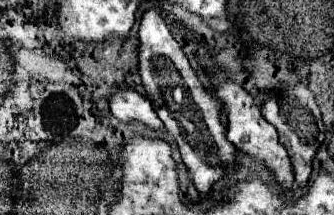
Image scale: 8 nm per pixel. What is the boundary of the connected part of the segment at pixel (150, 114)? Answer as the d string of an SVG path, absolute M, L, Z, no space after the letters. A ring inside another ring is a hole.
M133 89L117 91L111 97L109 105L111 105L111 113L123 123L137 121L137 123L143 123L151 129L163 129L161 119L157 117L151 101L143 95L139 95L137 91L133 91Z

